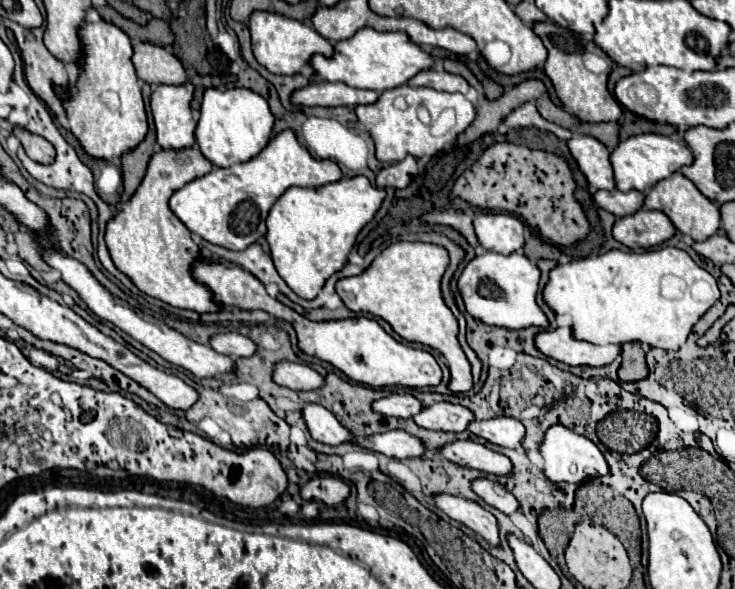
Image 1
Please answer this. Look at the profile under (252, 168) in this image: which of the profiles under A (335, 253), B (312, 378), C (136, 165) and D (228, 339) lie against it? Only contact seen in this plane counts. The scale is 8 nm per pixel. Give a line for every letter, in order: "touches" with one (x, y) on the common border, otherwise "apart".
A: touches (285, 191)
B: apart
C: apart
D: apart

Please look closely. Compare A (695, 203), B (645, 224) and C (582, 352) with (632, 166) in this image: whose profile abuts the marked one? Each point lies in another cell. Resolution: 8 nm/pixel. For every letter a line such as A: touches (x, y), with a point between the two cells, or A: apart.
A: touches (662, 179)
B: apart
C: apart

